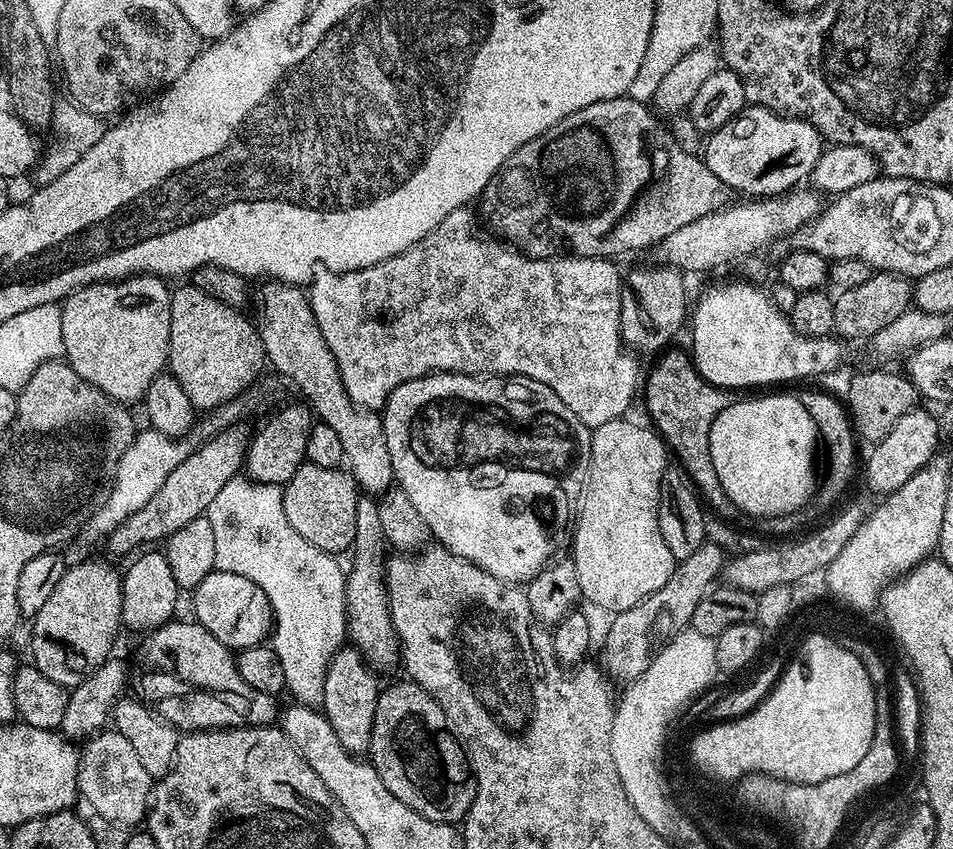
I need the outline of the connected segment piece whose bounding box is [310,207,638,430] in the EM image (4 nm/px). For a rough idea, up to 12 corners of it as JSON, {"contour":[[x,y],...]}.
{"contour":[[467,207],[317,279],[348,397],[525,376],[589,430],[637,395],[608,258]]}

